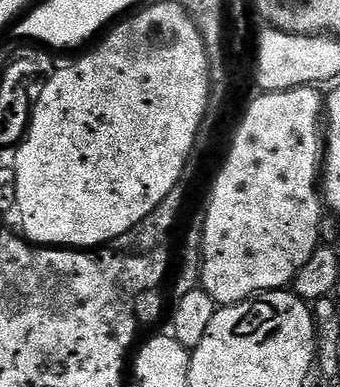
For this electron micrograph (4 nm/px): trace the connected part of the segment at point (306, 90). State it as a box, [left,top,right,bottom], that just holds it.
[201,86,323,307]

